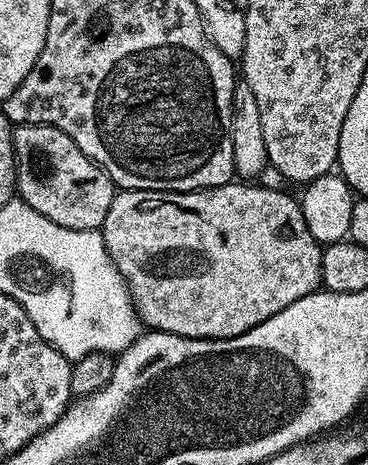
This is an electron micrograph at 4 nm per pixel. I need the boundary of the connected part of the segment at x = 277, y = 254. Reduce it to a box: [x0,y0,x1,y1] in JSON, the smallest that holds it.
[102,182,324,340]

